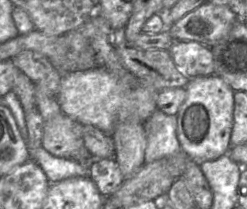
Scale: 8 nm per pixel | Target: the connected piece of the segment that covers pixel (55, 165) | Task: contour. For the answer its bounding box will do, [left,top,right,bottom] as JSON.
[31,146,90,184]

